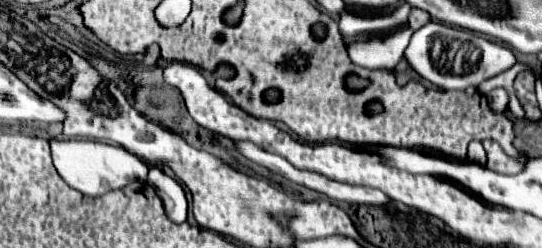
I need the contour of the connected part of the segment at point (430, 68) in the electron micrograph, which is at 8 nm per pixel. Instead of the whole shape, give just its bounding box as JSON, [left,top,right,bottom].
[405,21,517,91]

